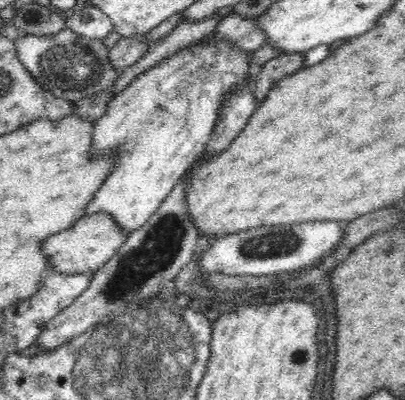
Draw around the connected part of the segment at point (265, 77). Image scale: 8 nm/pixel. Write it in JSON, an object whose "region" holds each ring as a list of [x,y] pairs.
{"region":[[[300,52],[294,54],[282,54],[279,57],[267,60],[257,71],[256,90],[254,96],[256,97],[256,104],[259,105],[265,96],[270,92],[271,88],[285,76],[294,74],[297,70],[304,67],[305,55]]]}

